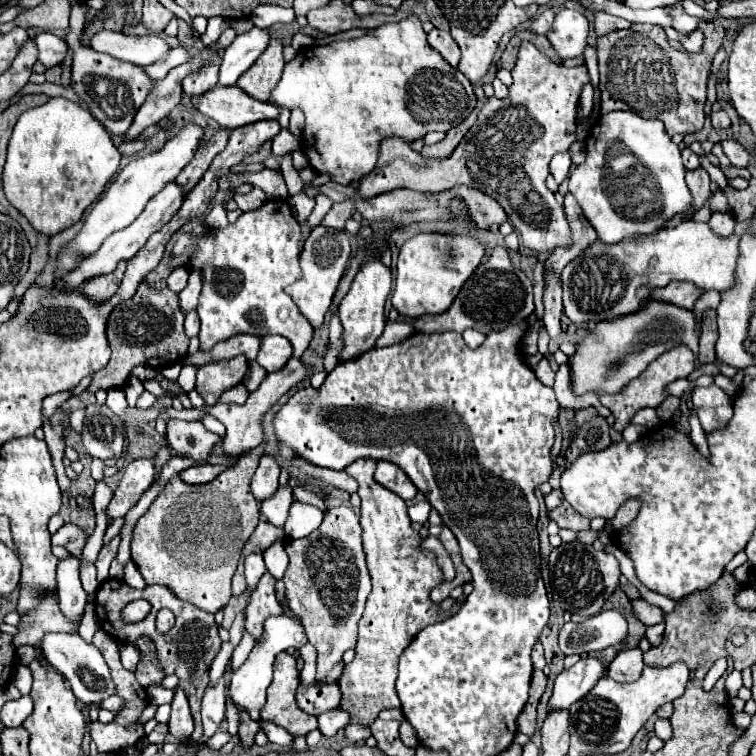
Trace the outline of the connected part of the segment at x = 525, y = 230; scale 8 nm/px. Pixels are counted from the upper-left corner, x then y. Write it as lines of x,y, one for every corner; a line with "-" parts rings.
523,41
517,63
511,71
513,87
507,99
489,97
479,109
479,117
471,131
463,137
451,159
423,159
403,139
389,137
381,143
375,169
359,183
359,195
371,199
375,195
407,187
421,193
439,193
455,185
475,187
501,203
509,215
509,223
521,235
525,247
537,253
567,247
571,229
563,207
545,187
549,161
555,153
567,151
575,141
575,117
581,87
589,83
587,67
563,67
547,59
535,45

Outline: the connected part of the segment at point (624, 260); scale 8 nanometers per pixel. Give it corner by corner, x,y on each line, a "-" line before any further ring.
683,221
651,237
623,239
615,245
591,243
561,271
565,315
575,323
599,323
611,317
635,313
651,291
671,281
693,281
697,287
727,291
733,285
741,237
719,237
707,223

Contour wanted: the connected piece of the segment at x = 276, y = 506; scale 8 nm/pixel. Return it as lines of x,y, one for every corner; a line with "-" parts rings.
287,483
285,487
279,487
275,495
271,495
269,499
265,499
261,503
261,515
275,527
283,527
289,515
289,507
293,503
293,493
291,493
291,485

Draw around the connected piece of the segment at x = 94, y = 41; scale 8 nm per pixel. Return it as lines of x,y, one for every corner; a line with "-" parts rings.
101,31
97,35
89,35
89,45
99,53
107,53
115,59
129,61
141,67
151,65
169,53
169,45
157,35
129,37
125,33

